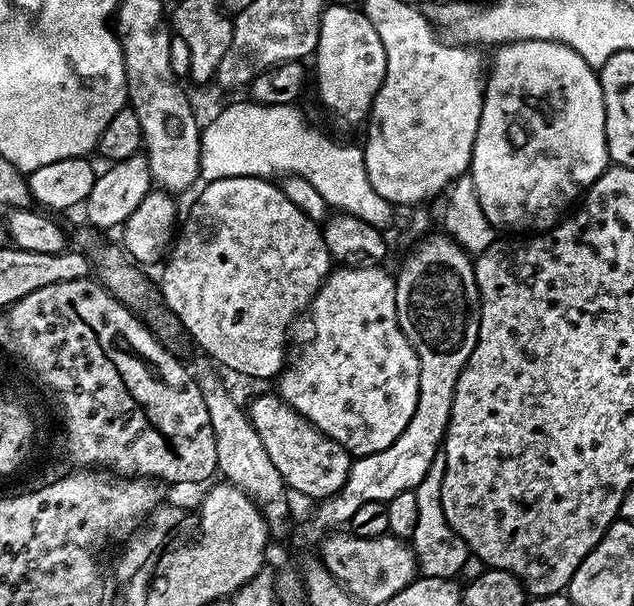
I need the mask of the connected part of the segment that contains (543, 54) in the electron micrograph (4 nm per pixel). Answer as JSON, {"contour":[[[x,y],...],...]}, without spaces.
{"contour":[[[513,41],[509,44],[498,44],[495,51],[497,54],[494,55],[493,62],[490,65],[488,62],[487,65],[483,115],[479,119],[479,131],[475,135],[475,147],[473,148],[473,158],[469,164],[468,176],[472,177],[475,183],[475,195],[479,199],[479,207],[483,207],[483,215],[487,215],[487,219],[498,230],[544,231],[551,229],[558,221],[562,220],[566,210],[584,194],[586,189],[595,183],[595,179],[599,179],[599,175],[603,175],[603,171],[608,169],[611,164],[607,151],[607,139],[605,138],[605,119],[603,116],[605,104],[603,103],[601,78],[598,70],[584,61],[583,55],[577,54],[571,47],[559,42]]]}

